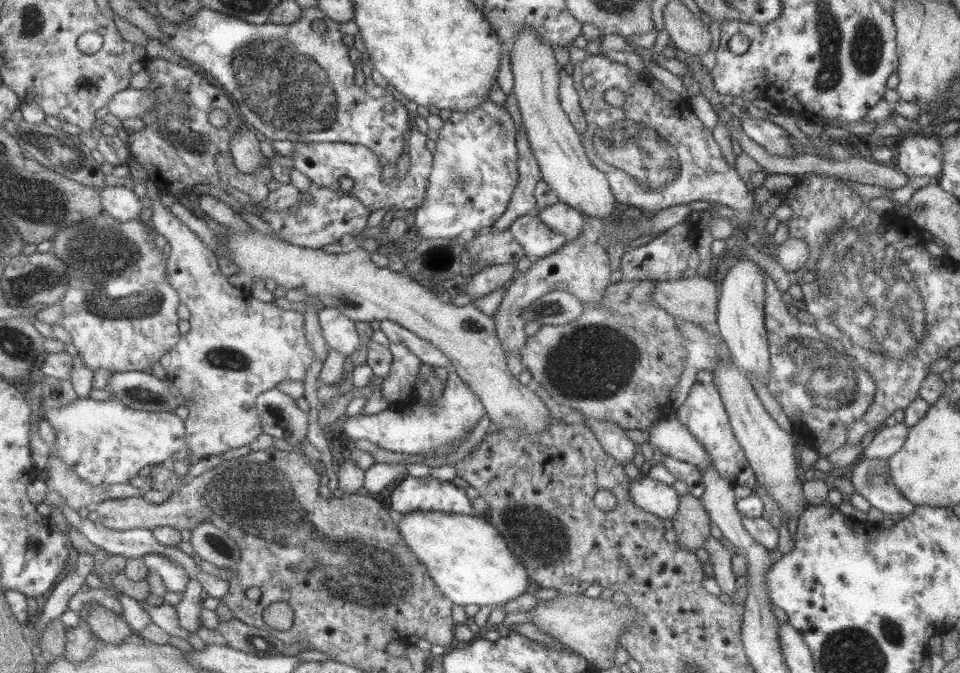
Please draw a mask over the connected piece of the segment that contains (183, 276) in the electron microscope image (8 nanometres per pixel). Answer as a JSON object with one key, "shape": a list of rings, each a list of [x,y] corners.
{"shape":[[[147,181],[146,184],[146,196],[151,200],[152,215],[149,218],[148,228],[153,234],[161,234],[169,247],[171,247],[170,255],[167,255],[166,262],[166,281],[169,286],[177,293],[179,302],[187,307],[189,312],[188,323],[189,330],[186,335],[181,335],[179,340],[171,347],[171,350],[165,353],[158,362],[164,369],[165,378],[170,380],[173,386],[177,388],[177,392],[181,394],[182,397],[186,398],[188,404],[186,404],[188,409],[188,416],[184,420],[185,427],[185,442],[188,446],[188,458],[186,458],[185,463],[189,466],[191,463],[197,462],[200,458],[205,458],[206,456],[217,456],[231,448],[239,448],[239,446],[245,446],[250,442],[253,442],[259,434],[262,433],[262,426],[260,418],[257,416],[256,407],[254,406],[255,397],[257,397],[261,392],[273,389],[282,380],[298,380],[303,382],[305,378],[305,370],[310,365],[315,363],[315,355],[311,350],[310,344],[304,335],[304,316],[301,312],[295,310],[284,310],[277,307],[275,303],[261,302],[254,300],[249,293],[249,290],[241,288],[238,286],[233,286],[227,279],[226,276],[219,271],[219,266],[217,265],[217,257],[214,252],[205,248],[201,243],[201,240],[197,238],[195,233],[189,231],[189,228],[181,223],[172,213],[170,213],[168,207],[163,207],[159,201],[159,196],[161,194],[162,188],[158,184],[153,184],[151,181]]]}

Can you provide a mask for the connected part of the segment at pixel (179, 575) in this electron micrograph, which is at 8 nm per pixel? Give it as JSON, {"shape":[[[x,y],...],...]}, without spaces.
{"shape":[[[158,552],[144,554],[142,560],[147,570],[159,575],[168,596],[185,591],[189,576],[178,562],[171,561],[168,556]]]}

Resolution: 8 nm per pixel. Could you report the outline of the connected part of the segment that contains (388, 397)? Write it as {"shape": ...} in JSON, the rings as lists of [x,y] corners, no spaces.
{"shape":[[[389,343],[387,347],[392,354],[392,363],[387,376],[381,380],[381,396],[391,405],[412,391],[416,372],[423,364],[404,344]]]}

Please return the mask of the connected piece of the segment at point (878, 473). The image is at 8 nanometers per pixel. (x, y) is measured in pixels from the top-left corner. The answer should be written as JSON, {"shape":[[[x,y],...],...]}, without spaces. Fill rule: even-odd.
{"shape":[[[861,458],[850,472],[855,492],[861,494],[870,506],[885,514],[911,514],[914,504],[897,490],[890,477],[888,459]]]}

